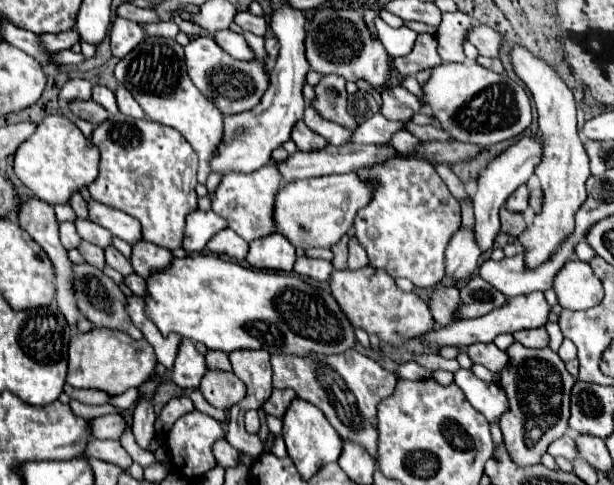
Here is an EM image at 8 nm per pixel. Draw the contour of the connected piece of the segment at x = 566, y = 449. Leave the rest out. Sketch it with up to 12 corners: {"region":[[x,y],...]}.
{"region":[[562,436],[548,446],[552,456],[574,460],[578,450],[570,436]]}

